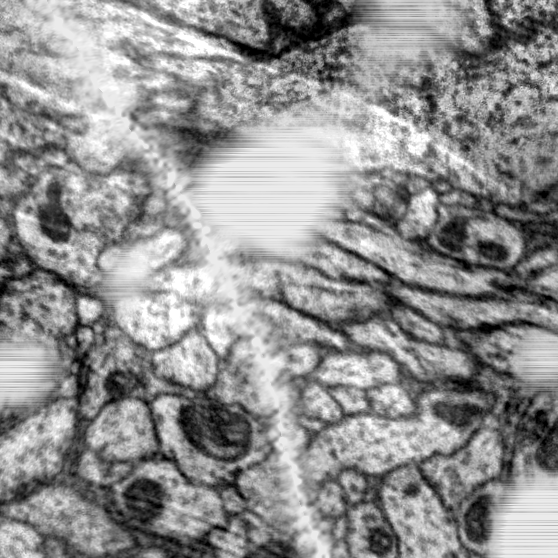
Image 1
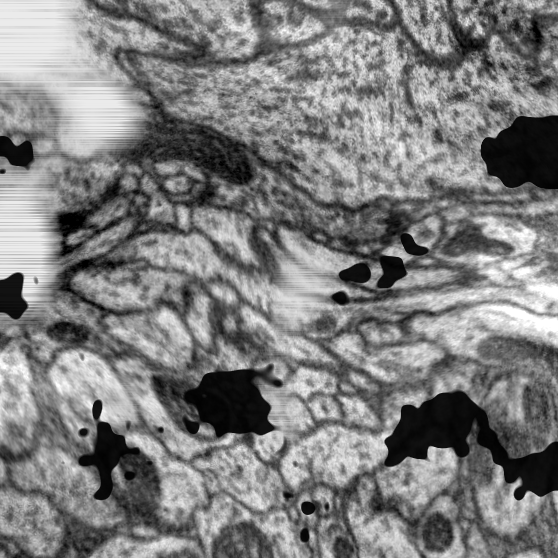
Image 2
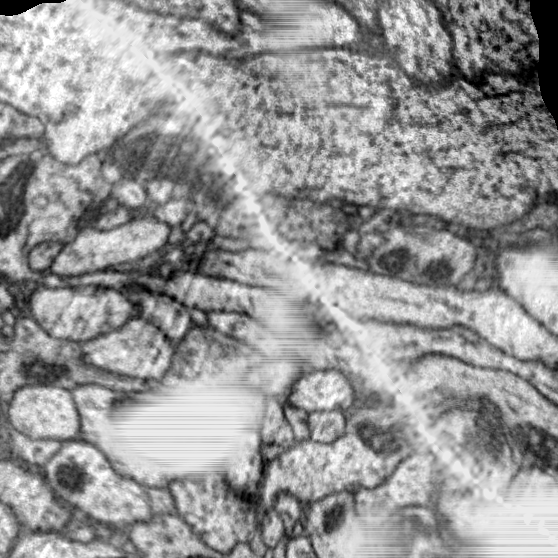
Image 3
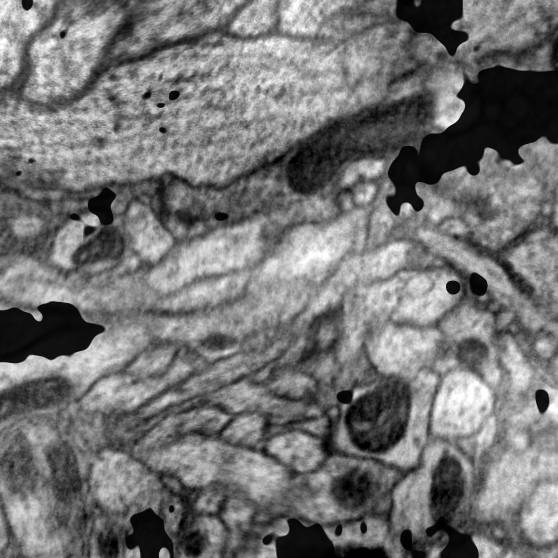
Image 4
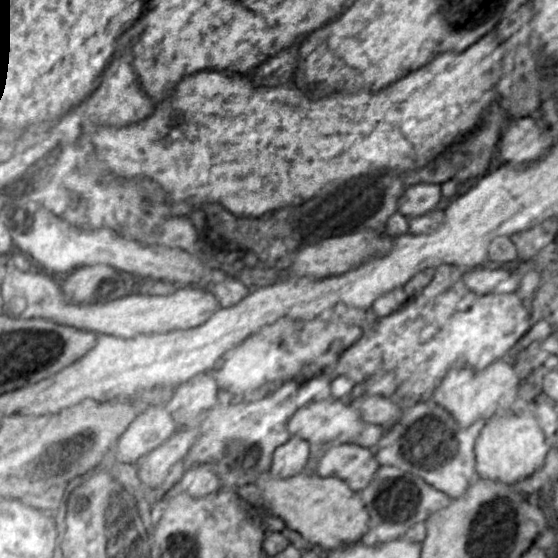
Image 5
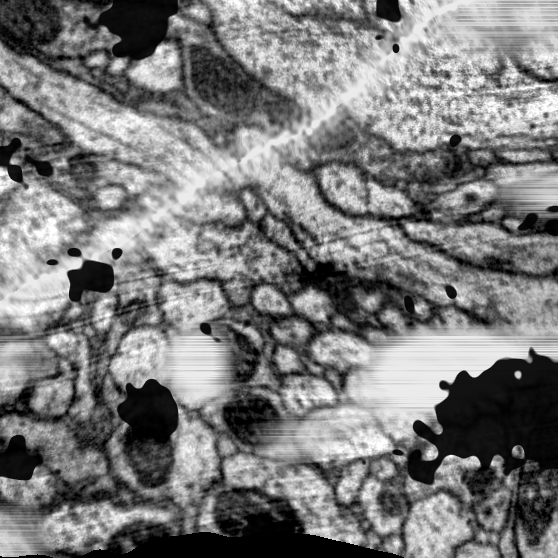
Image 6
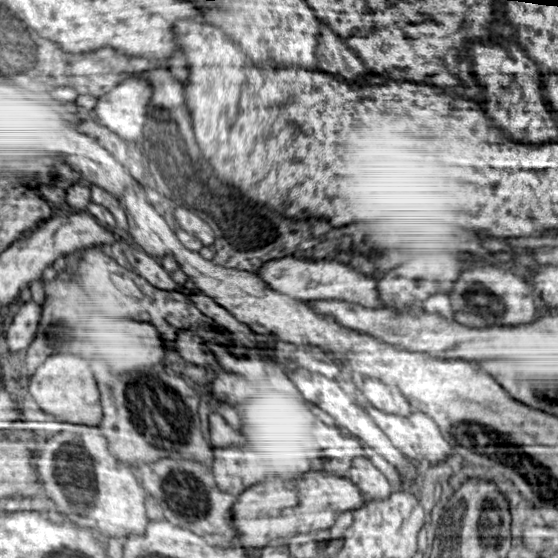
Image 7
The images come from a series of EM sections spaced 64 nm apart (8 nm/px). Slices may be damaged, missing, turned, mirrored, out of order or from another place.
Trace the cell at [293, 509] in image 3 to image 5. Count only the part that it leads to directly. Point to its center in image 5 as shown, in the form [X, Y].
[274, 543]

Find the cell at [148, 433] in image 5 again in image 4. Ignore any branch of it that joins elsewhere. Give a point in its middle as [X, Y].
[119, 394]

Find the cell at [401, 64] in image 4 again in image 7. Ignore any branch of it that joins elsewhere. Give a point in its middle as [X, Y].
[177, 62]

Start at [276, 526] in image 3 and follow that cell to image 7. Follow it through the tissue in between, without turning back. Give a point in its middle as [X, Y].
[276, 553]

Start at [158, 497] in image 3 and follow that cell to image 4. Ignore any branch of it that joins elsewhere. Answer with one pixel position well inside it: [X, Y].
[383, 505]

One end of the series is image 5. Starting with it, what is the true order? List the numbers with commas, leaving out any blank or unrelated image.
5, 6, 7, 4, 2, 1, 3

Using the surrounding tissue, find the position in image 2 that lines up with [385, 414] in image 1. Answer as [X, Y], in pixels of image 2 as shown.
[346, 419]

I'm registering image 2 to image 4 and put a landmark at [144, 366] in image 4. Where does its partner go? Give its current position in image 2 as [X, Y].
[389, 340]

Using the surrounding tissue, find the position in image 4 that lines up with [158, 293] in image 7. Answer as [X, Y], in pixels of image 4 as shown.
[385, 283]

